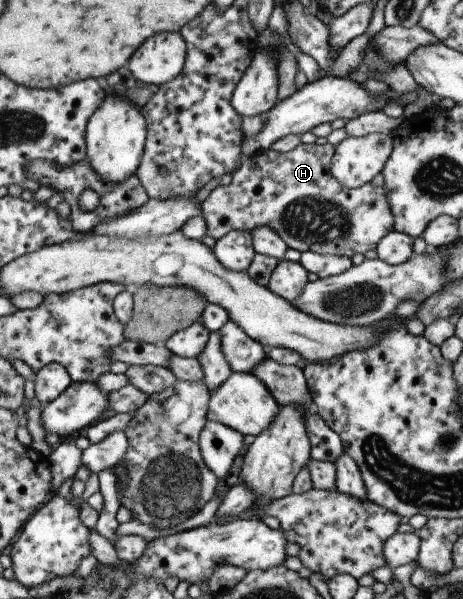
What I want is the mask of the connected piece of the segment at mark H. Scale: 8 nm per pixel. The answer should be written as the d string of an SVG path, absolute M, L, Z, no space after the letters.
M299 143L284 153L267 149L242 158L240 165L231 174L230 183L217 186L201 202L206 234L217 240L231 231L251 232L255 227L265 225L279 235L287 249L298 253L310 250L320 255L350 259L355 253L363 255L373 251L379 240L394 230L386 190L383 186L372 186L370 182L356 189L342 187L328 171L333 153L334 146L329 143Z

